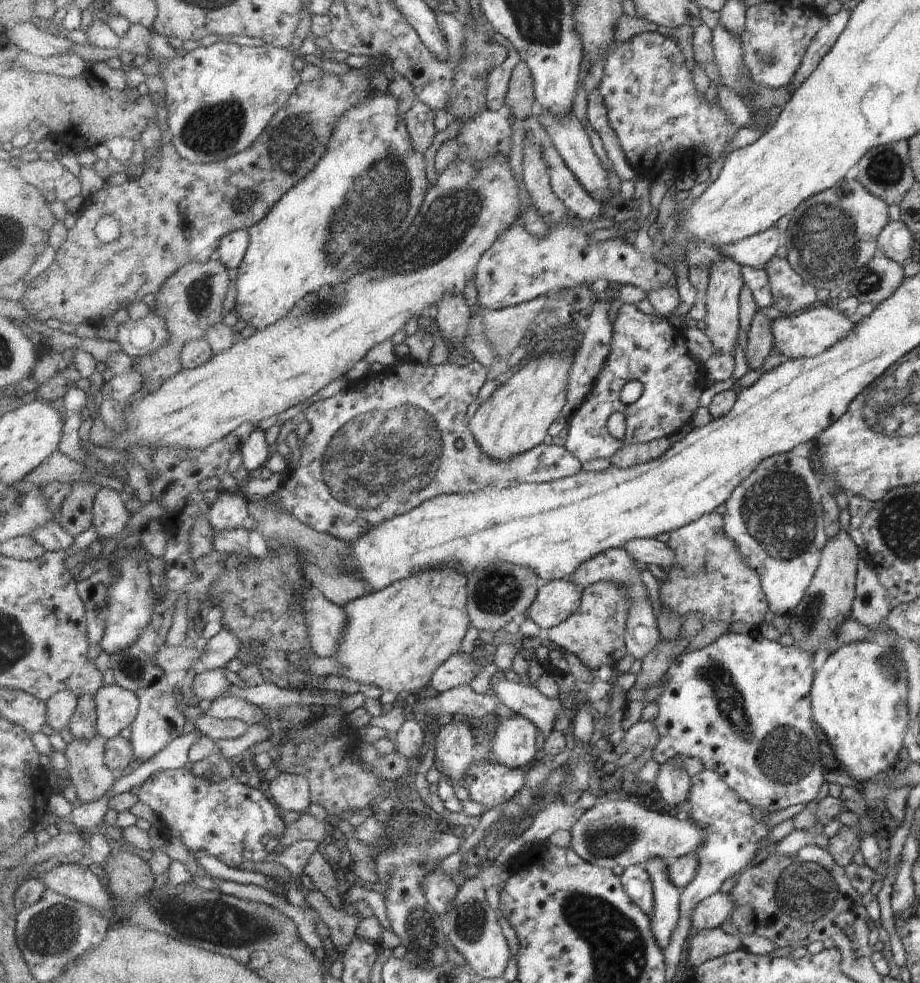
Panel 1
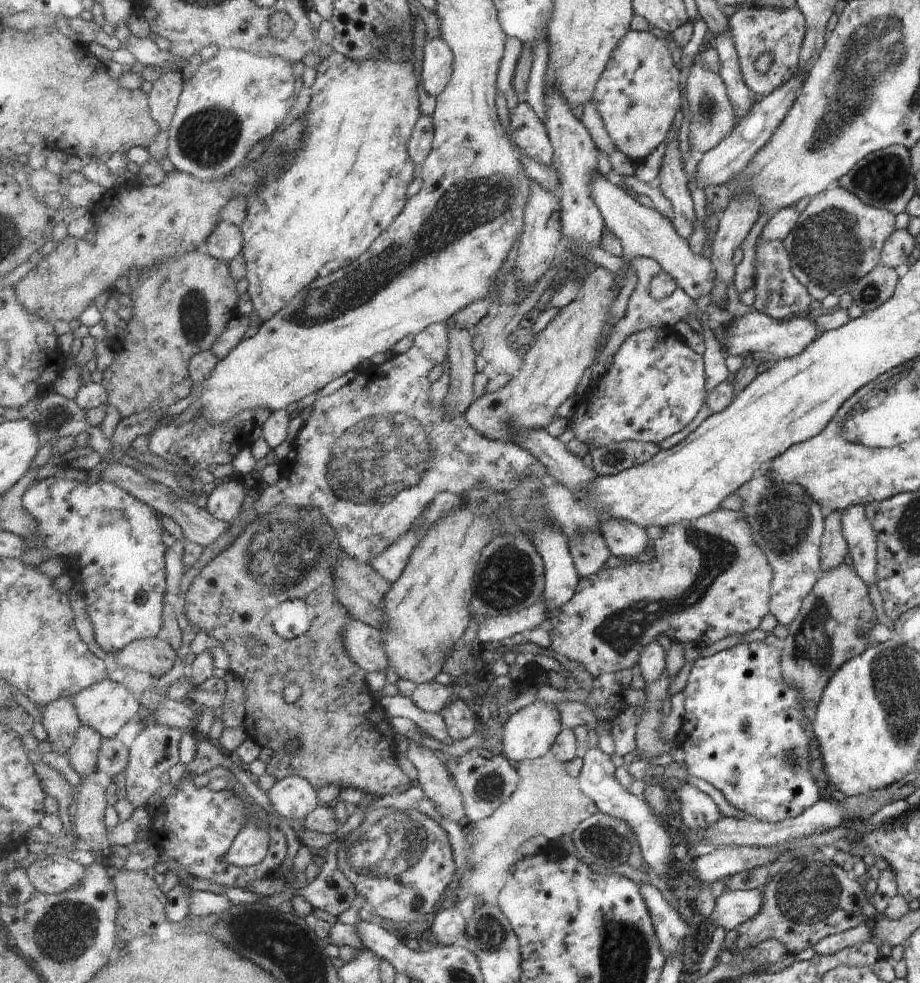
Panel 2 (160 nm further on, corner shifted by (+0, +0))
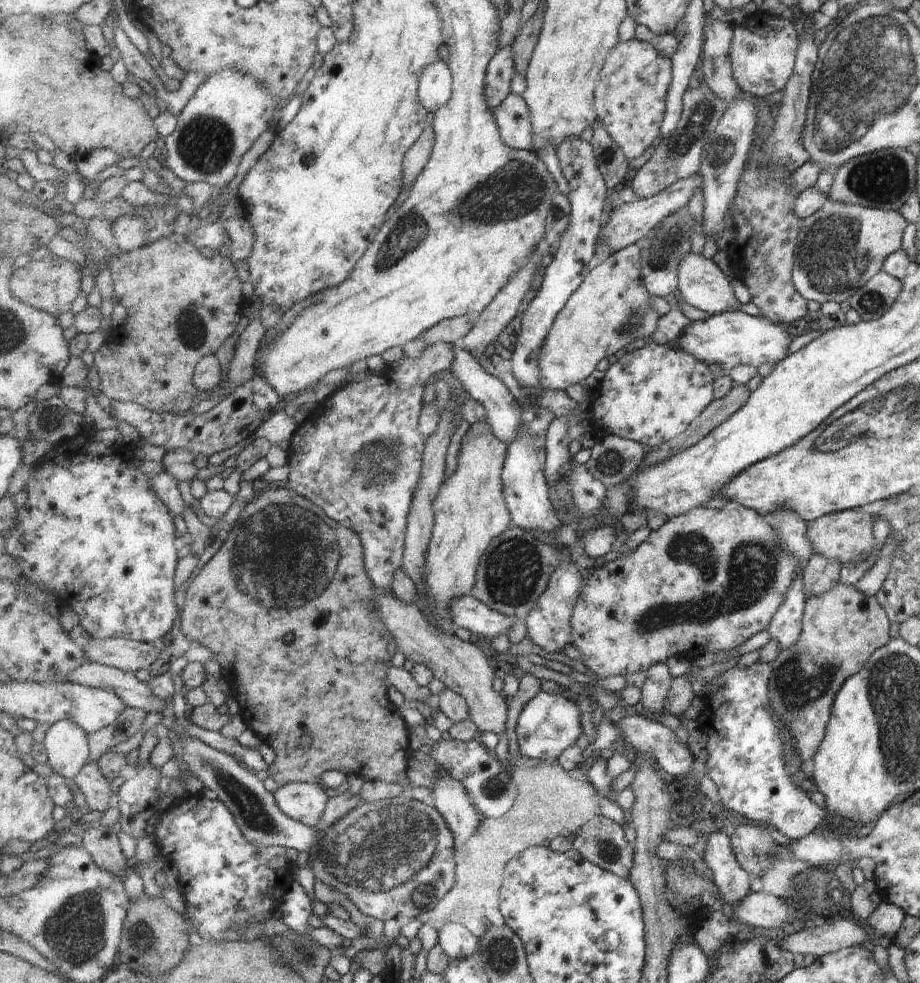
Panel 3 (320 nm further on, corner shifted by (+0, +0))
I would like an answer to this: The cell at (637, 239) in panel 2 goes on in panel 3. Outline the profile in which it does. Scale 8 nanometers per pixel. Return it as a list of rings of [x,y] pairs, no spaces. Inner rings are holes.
[[[689,252],[689,254],[685,254],[681,258],[677,274],[680,297],[690,306],[705,311],[710,315],[739,311],[739,306],[742,303],[737,300],[737,296],[733,292],[732,283],[728,280],[729,276],[721,272],[721,268],[713,262],[713,259],[709,260],[702,254]]]

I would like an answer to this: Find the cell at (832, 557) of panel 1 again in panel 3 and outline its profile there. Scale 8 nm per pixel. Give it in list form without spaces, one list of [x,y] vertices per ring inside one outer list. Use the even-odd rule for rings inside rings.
[[[837,582],[831,590],[827,590],[821,596],[811,596],[804,605],[804,617],[800,621],[800,634],[797,642],[787,651],[777,654],[777,658],[770,664],[768,680],[769,709],[773,718],[779,720],[783,730],[791,730],[791,740],[801,756],[801,760],[813,757],[817,744],[823,738],[823,732],[829,721],[829,708],[831,702],[841,688],[841,684],[859,672],[873,650],[877,650],[889,642],[887,636],[890,623],[888,622],[881,606],[874,597],[865,596],[859,590],[853,588],[853,584],[841,584]]]

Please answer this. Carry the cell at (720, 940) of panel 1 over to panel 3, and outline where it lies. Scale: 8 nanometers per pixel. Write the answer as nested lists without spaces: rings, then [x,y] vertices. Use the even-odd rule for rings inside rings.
[[[839,917],[834,921],[822,922],[810,929],[795,928],[781,936],[782,944],[777,946],[789,954],[811,954],[819,957],[850,945],[882,945],[885,949],[893,938],[881,936],[869,926],[861,927],[853,921]]]

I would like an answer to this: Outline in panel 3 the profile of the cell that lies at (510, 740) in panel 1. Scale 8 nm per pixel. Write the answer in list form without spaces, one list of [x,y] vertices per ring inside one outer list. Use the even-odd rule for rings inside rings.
[[[539,691],[522,709],[516,725],[517,744],[521,755],[534,760],[559,759],[561,754],[581,738],[579,704],[562,694]]]

